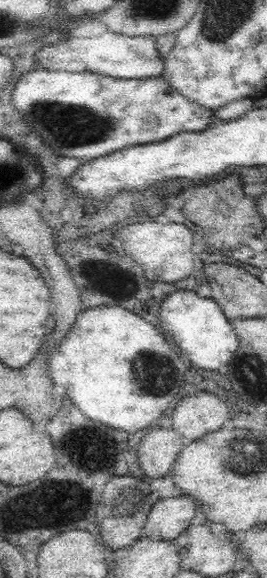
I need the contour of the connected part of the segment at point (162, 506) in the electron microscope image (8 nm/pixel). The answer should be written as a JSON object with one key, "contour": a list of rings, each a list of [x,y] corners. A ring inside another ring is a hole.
{"contour":[[[164,496],[153,505],[141,535],[155,539],[174,540],[185,531],[195,517],[195,501],[189,496]]]}

